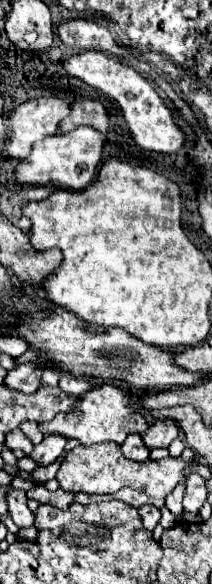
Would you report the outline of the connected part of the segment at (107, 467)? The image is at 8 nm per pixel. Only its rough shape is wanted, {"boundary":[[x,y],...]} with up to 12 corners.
{"boundary":[[119,444],[73,448],[59,488],[165,498],[185,480],[181,458],[135,462]]}

